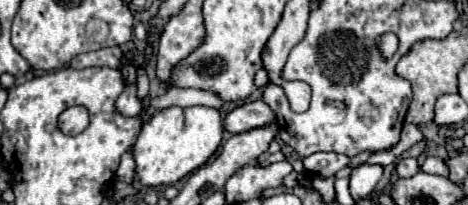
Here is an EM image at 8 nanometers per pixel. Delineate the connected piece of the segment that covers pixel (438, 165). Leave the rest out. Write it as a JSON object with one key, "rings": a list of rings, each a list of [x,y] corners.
{"rings":[[[426,157],[422,165],[424,173],[434,173],[434,175],[446,175],[446,163],[438,157]]]}

